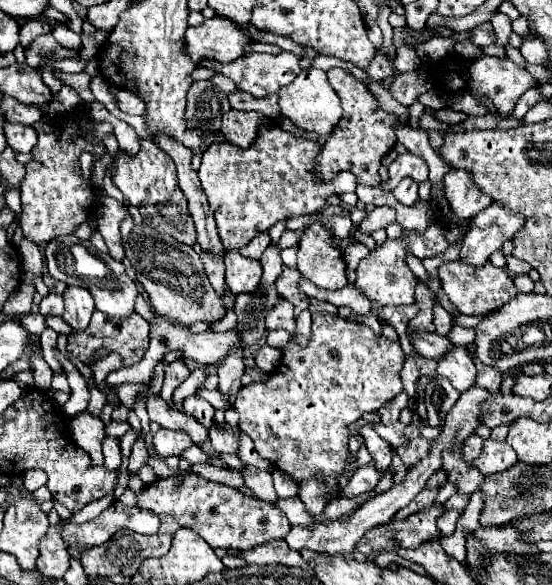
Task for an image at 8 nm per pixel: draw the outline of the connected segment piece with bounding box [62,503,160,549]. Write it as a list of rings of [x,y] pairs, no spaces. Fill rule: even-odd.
[[[114,503],[90,523],[74,525],[74,523],[66,521],[62,539],[72,549],[94,547],[94,545],[106,543],[120,529],[130,529],[130,531],[136,531],[142,535],[154,535],[160,529],[160,519],[150,509],[140,509],[140,507],[128,509],[122,503]]]

